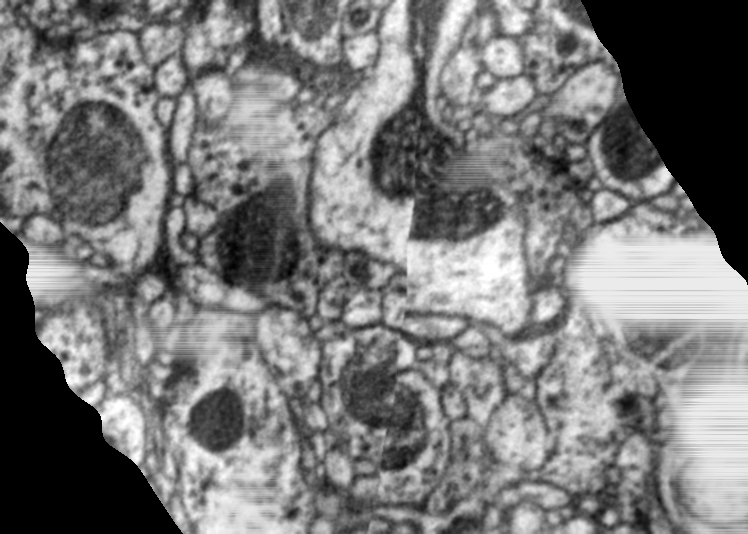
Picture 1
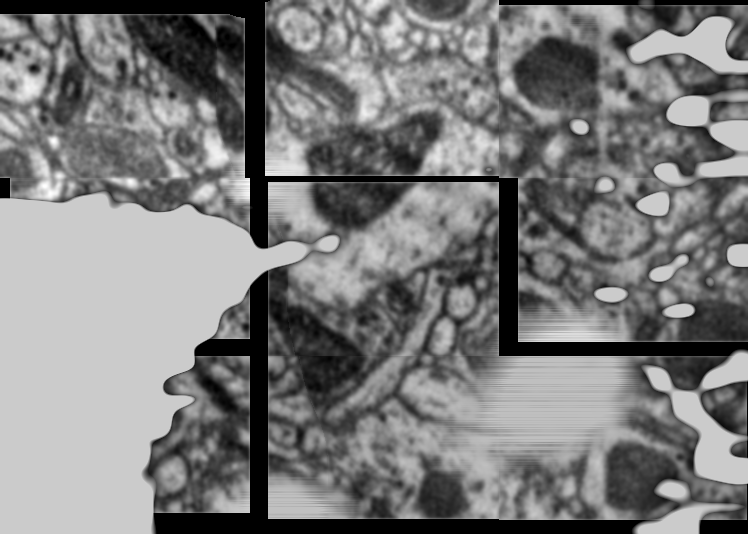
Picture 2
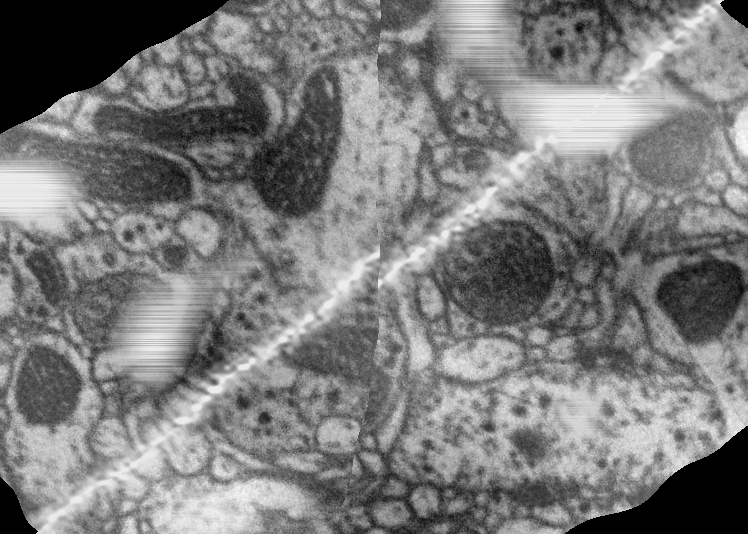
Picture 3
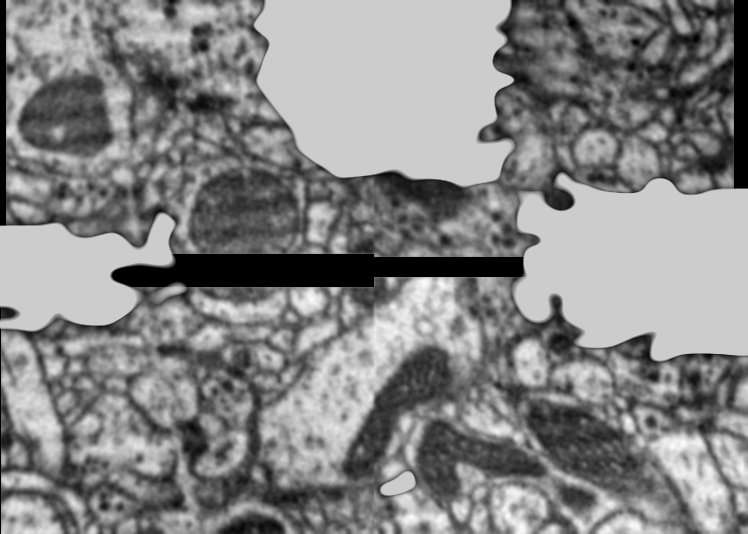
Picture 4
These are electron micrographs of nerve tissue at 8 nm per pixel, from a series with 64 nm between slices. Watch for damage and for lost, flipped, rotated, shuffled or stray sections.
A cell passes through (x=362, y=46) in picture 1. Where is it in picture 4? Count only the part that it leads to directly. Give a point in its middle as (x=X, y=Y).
(x=530, y=368)

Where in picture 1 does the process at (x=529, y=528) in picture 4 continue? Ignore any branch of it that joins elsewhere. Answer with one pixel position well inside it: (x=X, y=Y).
(x=503, y=57)

